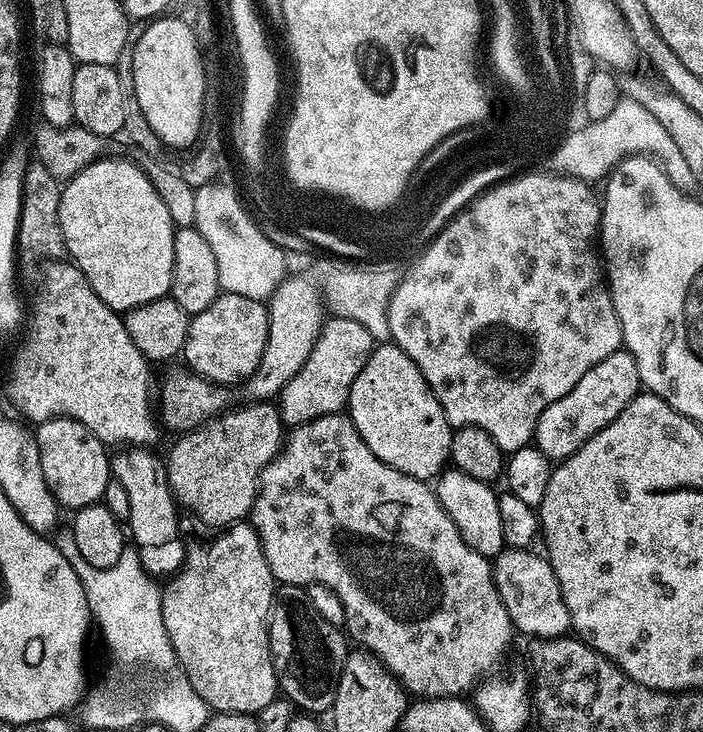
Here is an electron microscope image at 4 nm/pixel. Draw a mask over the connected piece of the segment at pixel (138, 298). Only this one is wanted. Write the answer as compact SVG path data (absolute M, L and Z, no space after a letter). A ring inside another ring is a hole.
M95 160L61 187L58 218L62 238L71 263L82 270L94 294L118 313L125 313L146 302L165 299L172 290L174 238L176 225L166 210L166 202L156 193L147 173L133 160Z

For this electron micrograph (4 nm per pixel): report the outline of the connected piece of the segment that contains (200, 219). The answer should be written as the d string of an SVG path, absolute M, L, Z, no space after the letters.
M212 182L196 189L194 212L194 226L209 242L217 259L221 289L261 302L267 301L287 275L285 249L271 242L263 230L253 226L250 216L242 218L238 204L226 208L225 202L216 203L212 198Z

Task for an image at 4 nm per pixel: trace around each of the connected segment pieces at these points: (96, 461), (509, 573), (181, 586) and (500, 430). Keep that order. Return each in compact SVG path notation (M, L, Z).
M68 416L44 420L35 425L38 450L41 451L42 472L61 509L75 510L103 501L110 479L110 452L82 422Z
M506 548L493 561L493 576L503 604L510 614L513 627L520 633L528 634L533 639L553 639L567 635L571 629L572 618L566 608L565 599L562 598L561 587L557 575L554 574L547 557L536 555L529 549Z
M237 522L229 524L223 529L224 532L217 540L209 544L187 545L184 554L184 565L182 569L168 582L170 583L162 592L162 622L166 622L166 634L170 638L170 646L174 646L176 660L180 663L182 675L190 682L190 686L202 698L202 702L208 704L213 713L236 712L238 715L257 714L264 706L269 706L272 700L277 699L278 685L276 682L276 671L272 661L272 651L268 641L268 622L272 615L272 605L278 587L278 581L272 576L270 566L266 562L266 554L262 550L262 542L258 538L256 529L248 522Z
M522 174L509 178L487 191L480 193L468 204L415 257L412 269L405 271L399 284L393 290L389 299L389 334L391 343L396 344L422 370L422 378L434 390L446 418L453 429L466 426L478 426L498 442L505 454L517 452L519 448L529 447L533 443L538 426L538 418L550 402L558 402L562 394L570 394L574 386L578 386L578 378L586 374L602 358L610 358L610 354L621 351L624 335L618 322L618 314L614 310L612 296L608 292L608 281L605 269L602 267L602 256L598 251L598 233L601 229L601 201L592 191L591 183L576 184L574 176L563 174L557 179L548 177L533 177L527 179Z

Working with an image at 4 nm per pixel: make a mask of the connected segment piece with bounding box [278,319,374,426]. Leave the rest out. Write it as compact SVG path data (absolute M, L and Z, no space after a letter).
M335 319L324 322L324 329L316 339L310 358L290 378L290 382L280 391L278 407L285 425L305 424L319 416L329 416L335 412L343 413L348 407L350 386L354 386L354 378L362 374L362 366L370 358L374 341L368 330L356 321Z

